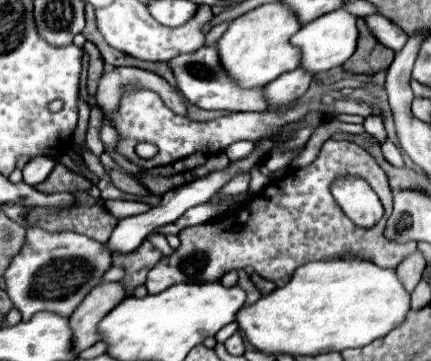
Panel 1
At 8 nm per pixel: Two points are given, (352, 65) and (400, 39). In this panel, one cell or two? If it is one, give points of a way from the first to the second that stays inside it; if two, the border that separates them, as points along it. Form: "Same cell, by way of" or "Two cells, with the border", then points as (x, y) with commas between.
Two cells, with the border (364, 18), (365, 24), (368, 26), (369, 32), (374, 36), (374, 39), (376, 39), (378, 43), (381, 43), (385, 48), (391, 49), (395, 54)

